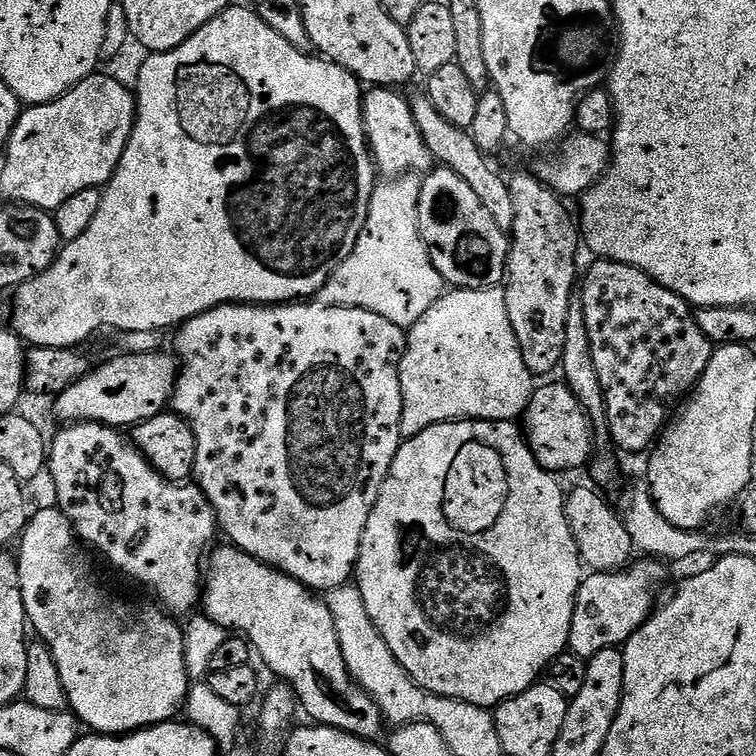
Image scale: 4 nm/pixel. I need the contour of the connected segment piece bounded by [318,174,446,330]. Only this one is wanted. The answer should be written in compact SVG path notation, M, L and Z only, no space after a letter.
M405 174L384 178L370 198L370 210L354 250L330 274L318 293L319 303L339 308L361 308L382 314L386 322L410 329L446 291L442 274L434 270L418 230L418 194L421 177Z

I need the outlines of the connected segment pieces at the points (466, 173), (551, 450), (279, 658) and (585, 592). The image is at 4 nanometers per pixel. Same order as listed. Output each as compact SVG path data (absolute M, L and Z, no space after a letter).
M427 95L411 97L411 108L413 110L414 121L421 138L424 139L424 147L429 157L436 159L437 165L454 170L458 178L463 178L466 183L474 189L474 194L478 194L478 199L482 201L482 206L486 206L486 211L490 213L490 218L498 222L498 226L503 232L511 233L514 226L514 202L510 198L510 186L507 179L496 168L492 168L489 157L474 142L471 131L463 128L455 128L434 106L428 101Z
M563 382L544 384L535 389L522 417L522 428L532 448L536 461L548 472L561 474L571 468L580 468L593 459L592 421L584 413L584 407Z
M227 546L211 549L206 560L206 579L202 584L202 612L209 620L221 624L226 630L243 634L252 645L255 655L264 659L264 664L283 683L296 691L299 707L309 716L309 721L326 728L337 728L351 736L361 736L363 740L379 741L386 729L384 713L366 689L353 680L342 658L342 646L338 630L334 626L334 614L330 614L327 603L313 589L299 584L286 573L279 572L260 560L255 560L241 548Z
M659 559L641 560L641 564L633 563L623 570L592 572L581 579L567 651L587 658L603 648L623 646L648 621L658 604L656 591L663 586L668 572Z

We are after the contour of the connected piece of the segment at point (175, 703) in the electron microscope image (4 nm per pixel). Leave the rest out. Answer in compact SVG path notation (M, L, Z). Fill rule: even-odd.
M59 507L44 508L41 512L31 513L28 525L24 528L24 535L18 541L18 574L20 575L20 589L22 590L22 602L28 615L28 623L34 629L35 634L41 641L47 644L52 652L61 684L65 690L67 707L73 716L80 721L85 729L93 733L100 732L101 737L106 736L127 736L129 732L140 732L144 728L153 728L156 724L166 724L177 719L176 711L185 707L190 695L188 683L190 677L186 670L186 658L184 657L184 628L176 625L171 615L165 609L152 604L127 604L124 600L111 600L102 589L96 585L96 580L92 577L92 568L88 565L88 560L84 557L85 549L78 539L76 531L72 528L72 523L66 519Z

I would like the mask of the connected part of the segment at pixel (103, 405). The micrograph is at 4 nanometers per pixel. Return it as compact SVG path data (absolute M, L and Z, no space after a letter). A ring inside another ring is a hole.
M167 351L146 354L119 354L105 364L93 367L81 380L76 380L55 397L56 416L60 422L83 422L108 424L111 428L131 429L146 418L154 418L172 403L172 392L176 389L178 361Z

